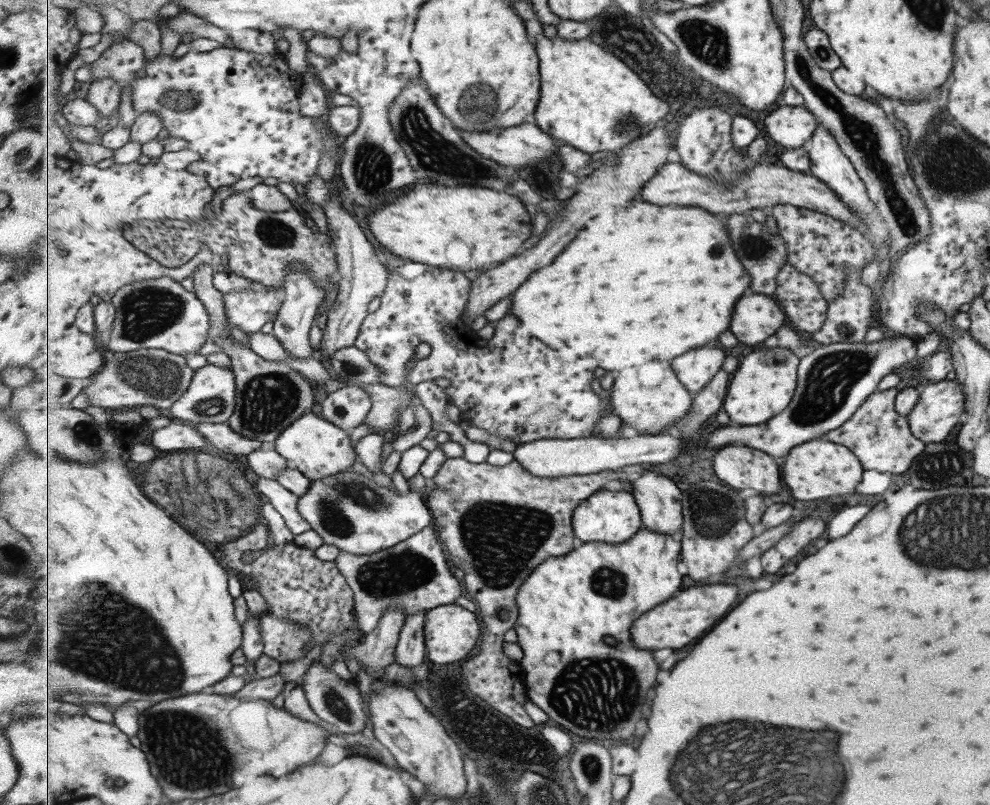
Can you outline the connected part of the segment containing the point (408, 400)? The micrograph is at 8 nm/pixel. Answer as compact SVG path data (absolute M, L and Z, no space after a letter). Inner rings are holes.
M382 383L356 384L365 389L372 398L372 408L364 424L373 428L373 434L393 437L399 426L399 416L413 404L415 394L404 387L391 387Z

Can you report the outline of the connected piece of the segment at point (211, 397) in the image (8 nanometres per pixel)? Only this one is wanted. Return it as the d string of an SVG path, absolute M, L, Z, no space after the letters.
M207 363L195 371L190 388L181 395L176 403L173 403L172 408L167 412L175 419L196 425L200 422L228 422L233 416L236 406L236 375L233 373L232 366L215 366L215 364Z

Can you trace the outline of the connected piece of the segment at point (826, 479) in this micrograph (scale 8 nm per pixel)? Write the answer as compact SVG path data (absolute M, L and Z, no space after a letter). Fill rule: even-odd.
M824 439L823 442L807 442L805 446L797 446L797 450L789 454L783 470L785 482L791 486L793 494L799 500L817 500L837 494L851 494L859 484L863 472L857 458L847 448Z

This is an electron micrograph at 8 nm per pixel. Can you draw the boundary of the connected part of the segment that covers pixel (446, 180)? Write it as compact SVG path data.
M415 77L407 83L389 107L389 120L401 146L409 154L419 180L431 178L445 186L485 186L491 190L505 190L518 178L509 174L514 174L516 170L491 158L485 158L463 139L460 130L453 124L452 119L444 114L422 79Z

